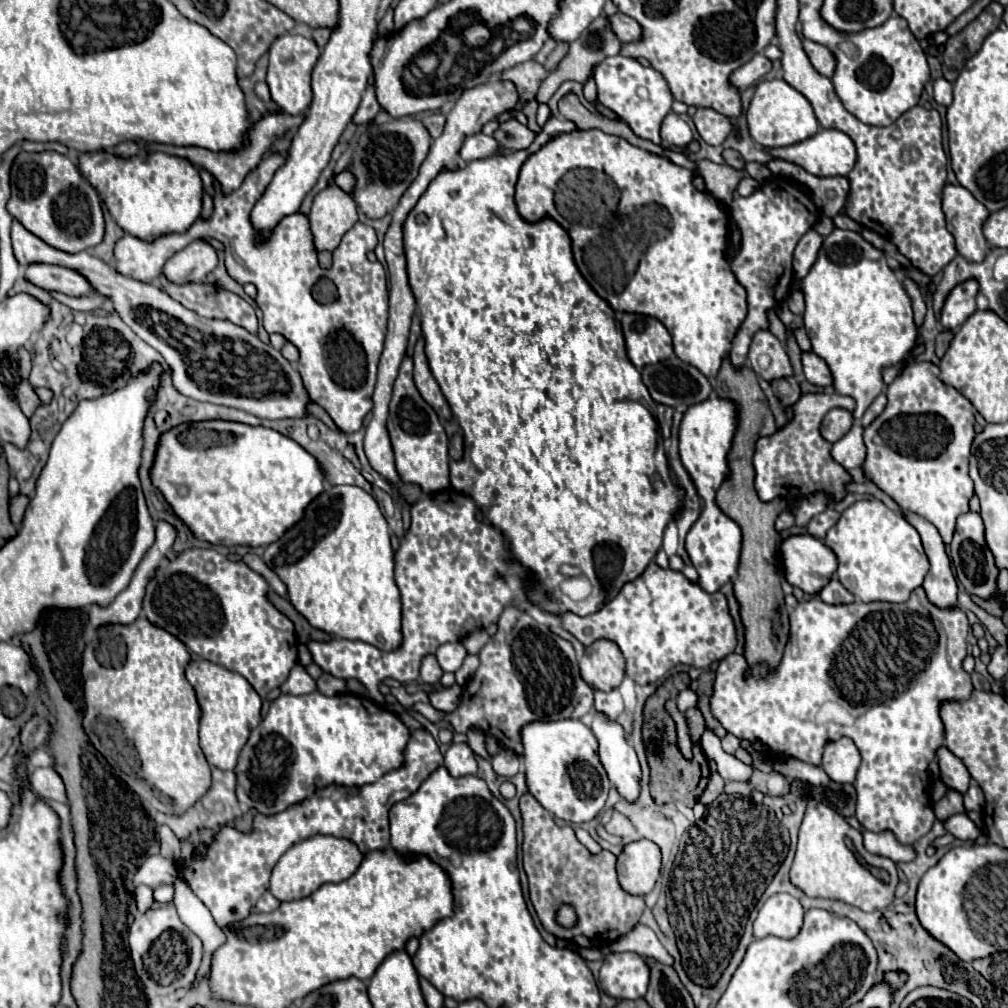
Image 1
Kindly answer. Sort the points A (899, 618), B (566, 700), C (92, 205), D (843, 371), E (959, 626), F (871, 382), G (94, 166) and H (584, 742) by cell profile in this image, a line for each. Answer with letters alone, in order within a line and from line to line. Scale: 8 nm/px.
A E
B
C
D F
G
H

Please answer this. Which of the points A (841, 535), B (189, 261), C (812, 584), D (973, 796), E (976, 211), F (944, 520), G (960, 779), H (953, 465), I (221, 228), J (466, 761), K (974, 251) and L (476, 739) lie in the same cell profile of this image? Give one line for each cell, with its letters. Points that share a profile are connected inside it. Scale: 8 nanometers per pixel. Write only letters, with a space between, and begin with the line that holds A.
A
B
C
D
E K
F H
G
I
J
L

